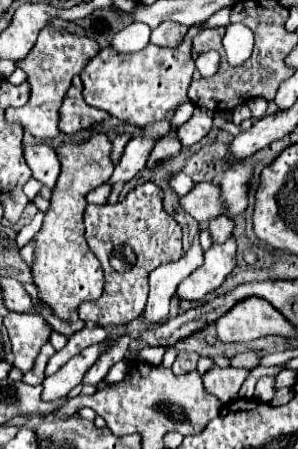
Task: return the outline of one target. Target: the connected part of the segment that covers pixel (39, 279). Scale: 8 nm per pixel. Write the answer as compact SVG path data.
M103 133L91 135L87 141L61 143L55 151L59 155L61 173L51 189L49 209L45 213L41 231L33 237L35 241L35 259L31 265L33 281L39 289L39 301L51 309L51 313L59 319L69 321L69 315L85 301L99 299L105 277L99 259L91 253L83 233L83 213L87 207L87 193L107 183L113 173L113 165L109 159L111 141Z

